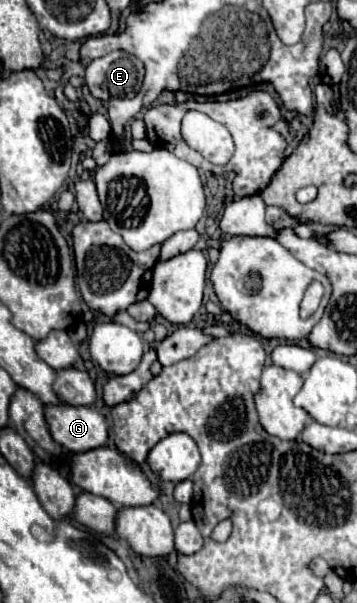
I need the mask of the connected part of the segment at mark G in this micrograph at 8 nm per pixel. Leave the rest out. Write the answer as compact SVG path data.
M47 404L45 406L45 422L49 432L57 444L61 444L67 452L87 452L107 444L107 422L105 418L89 408L89 406L69 406L69 404Z

